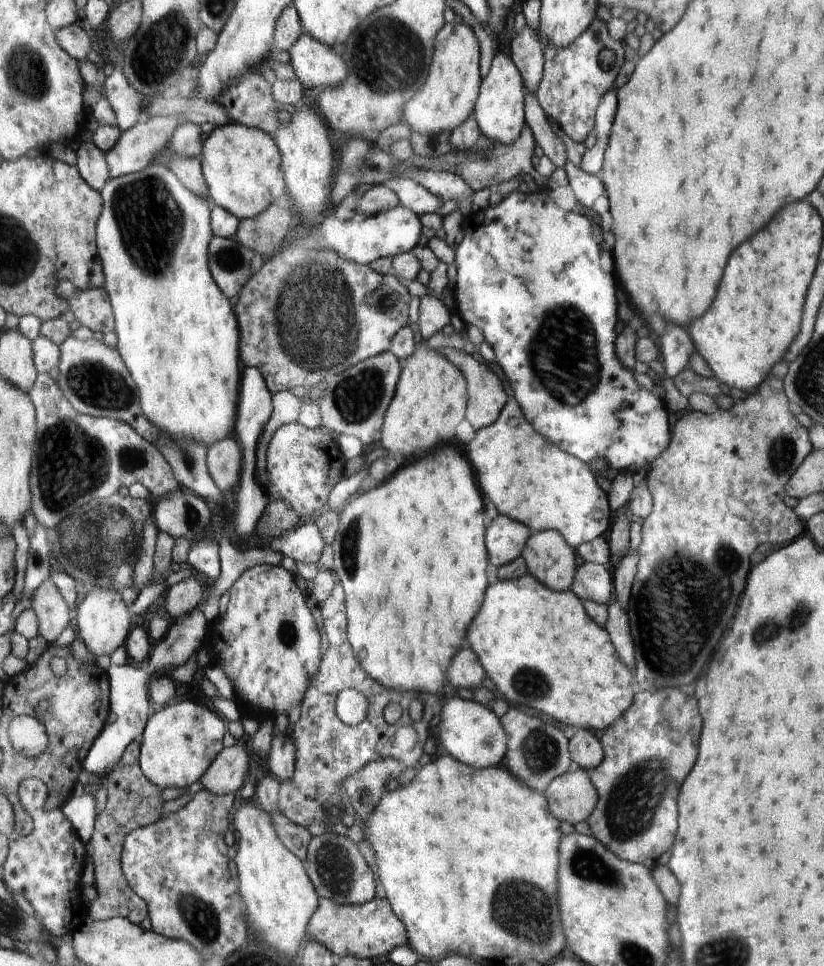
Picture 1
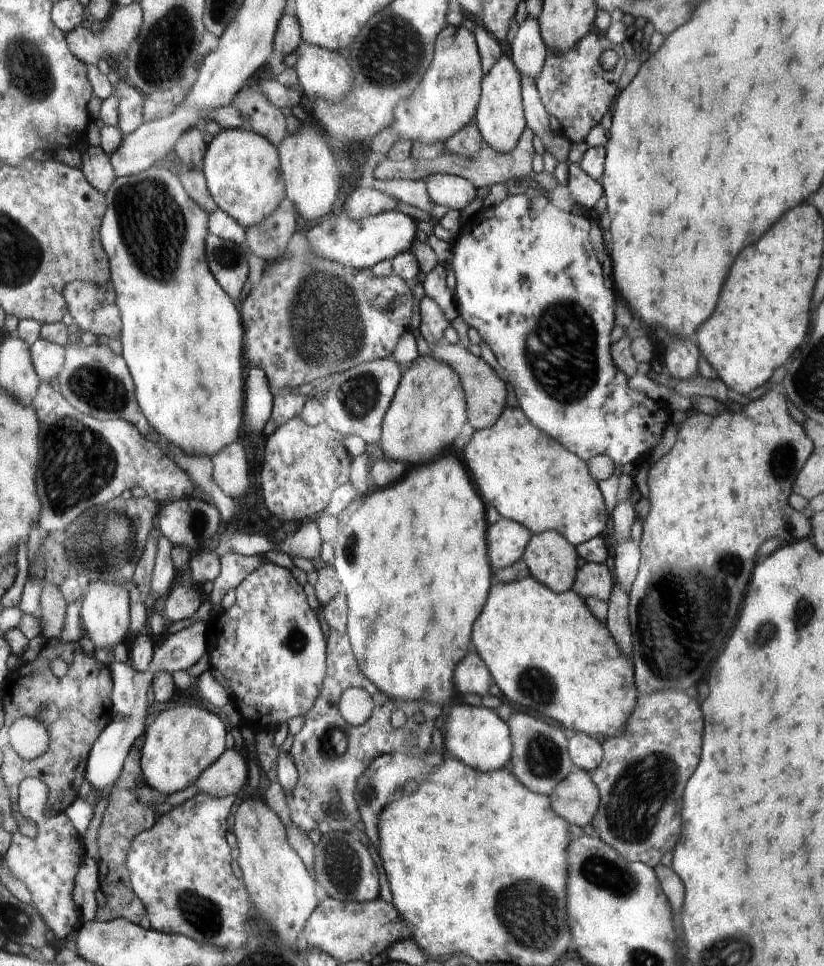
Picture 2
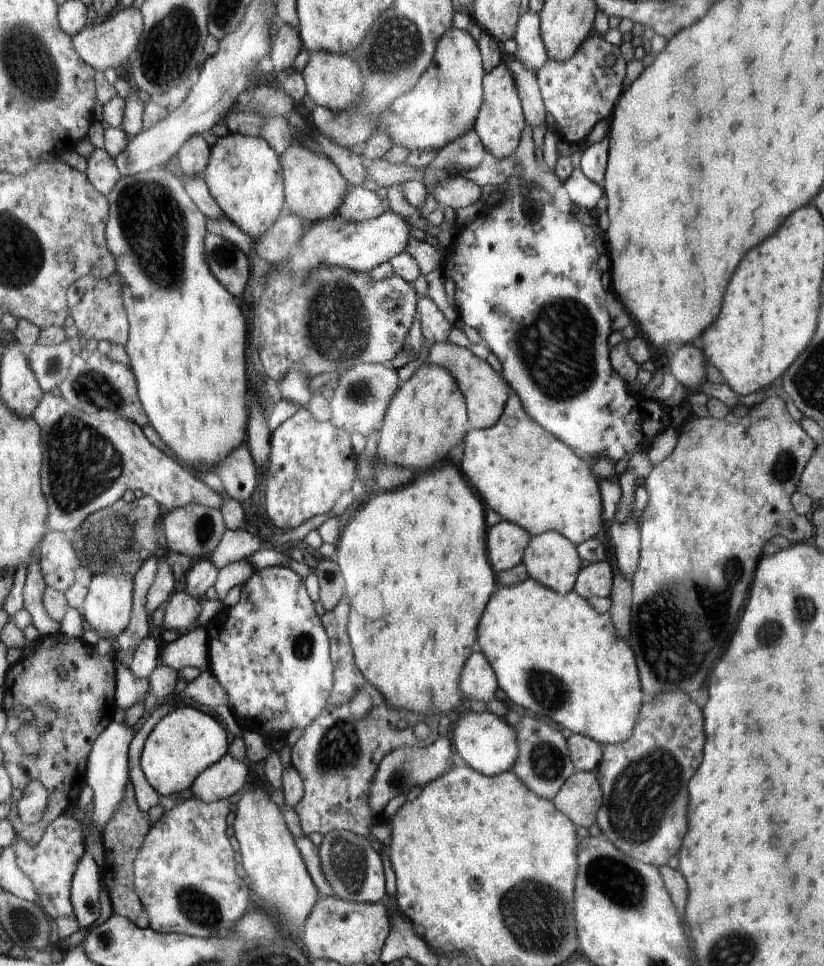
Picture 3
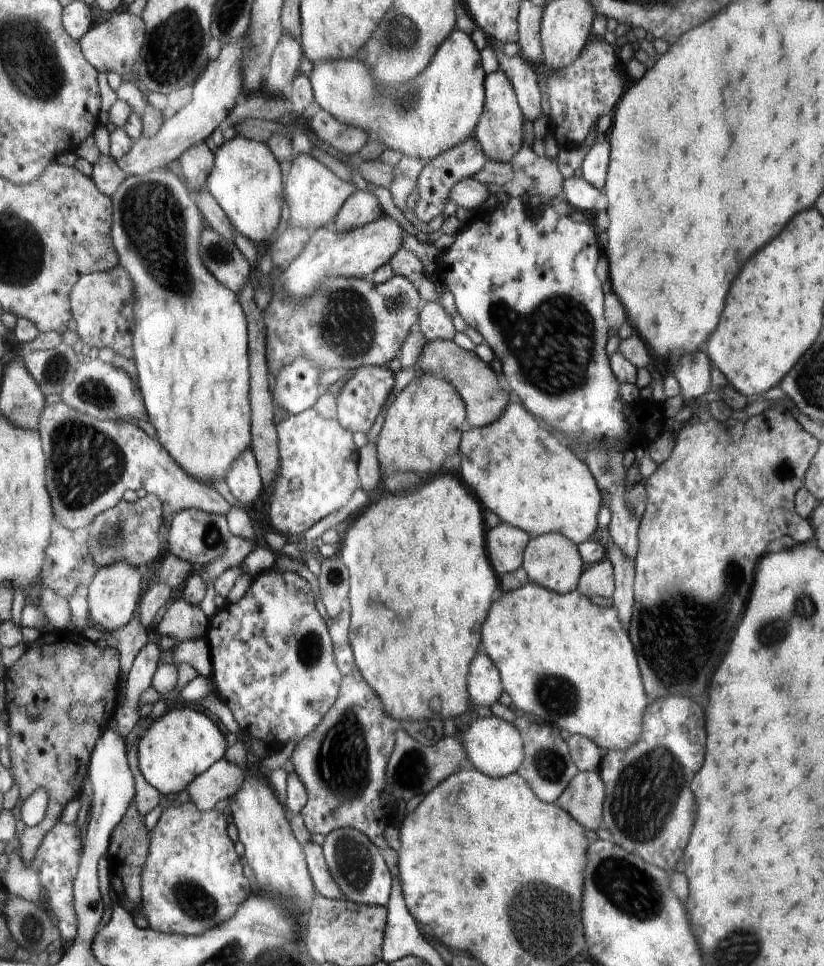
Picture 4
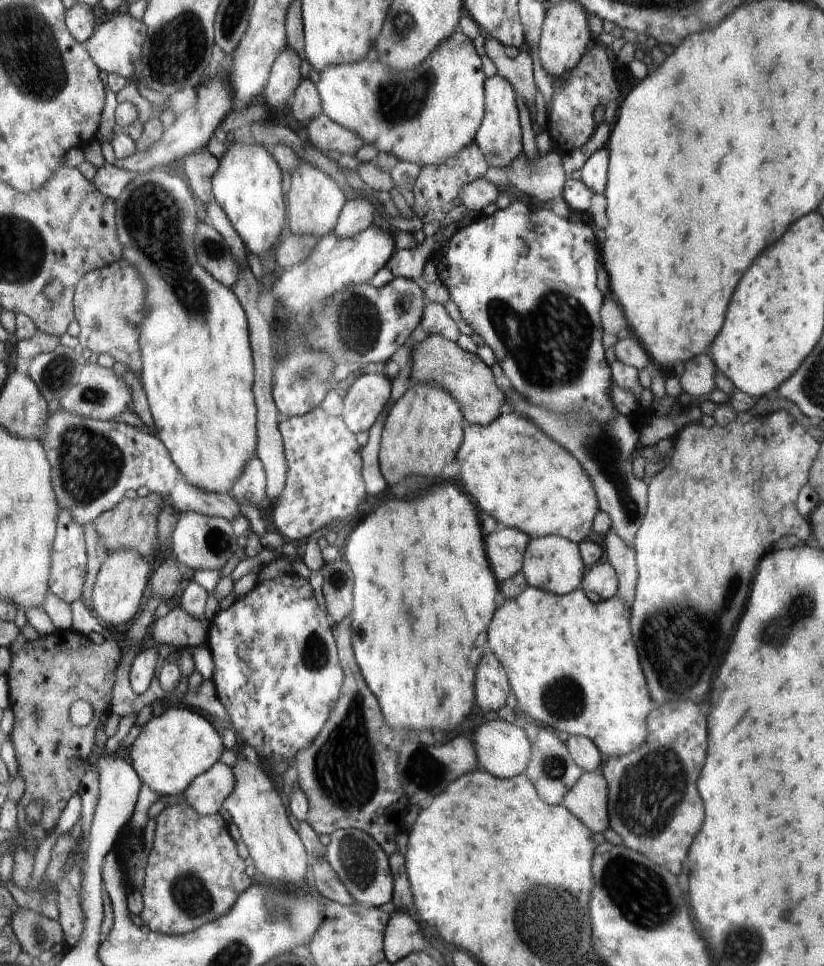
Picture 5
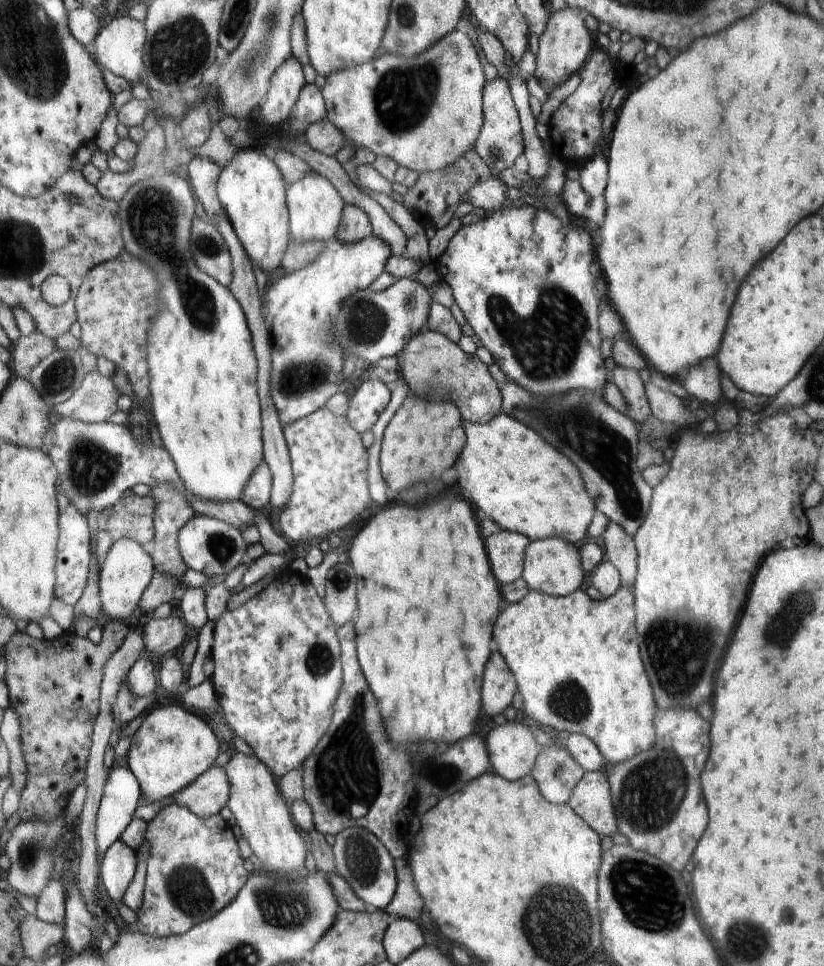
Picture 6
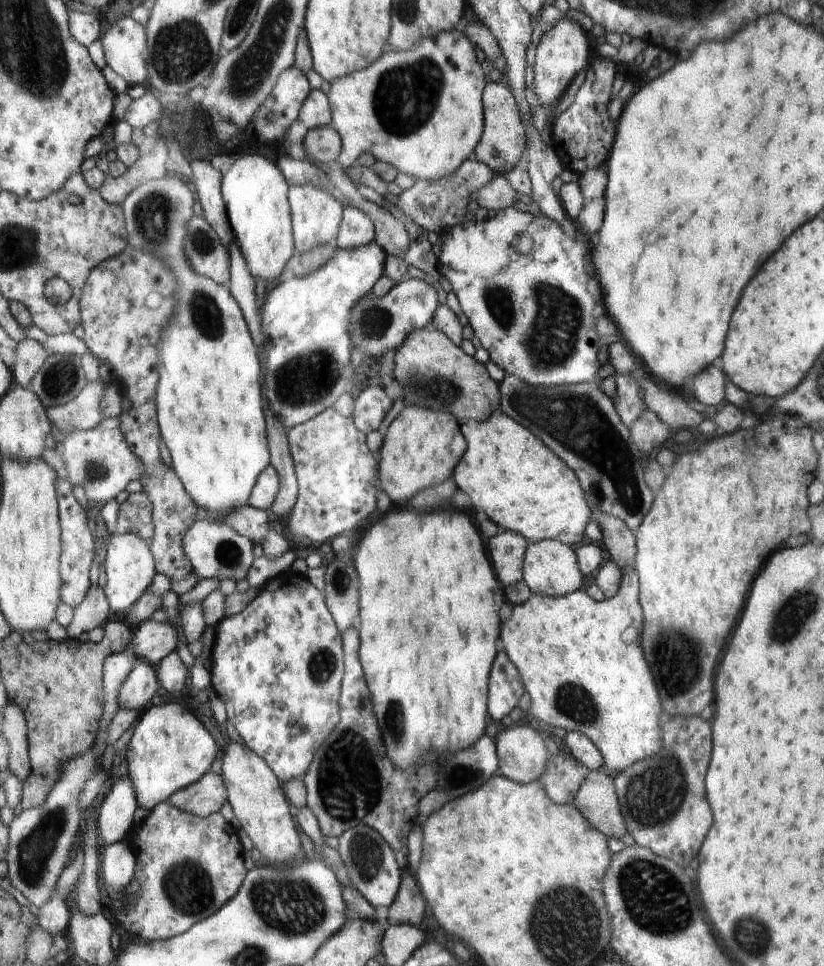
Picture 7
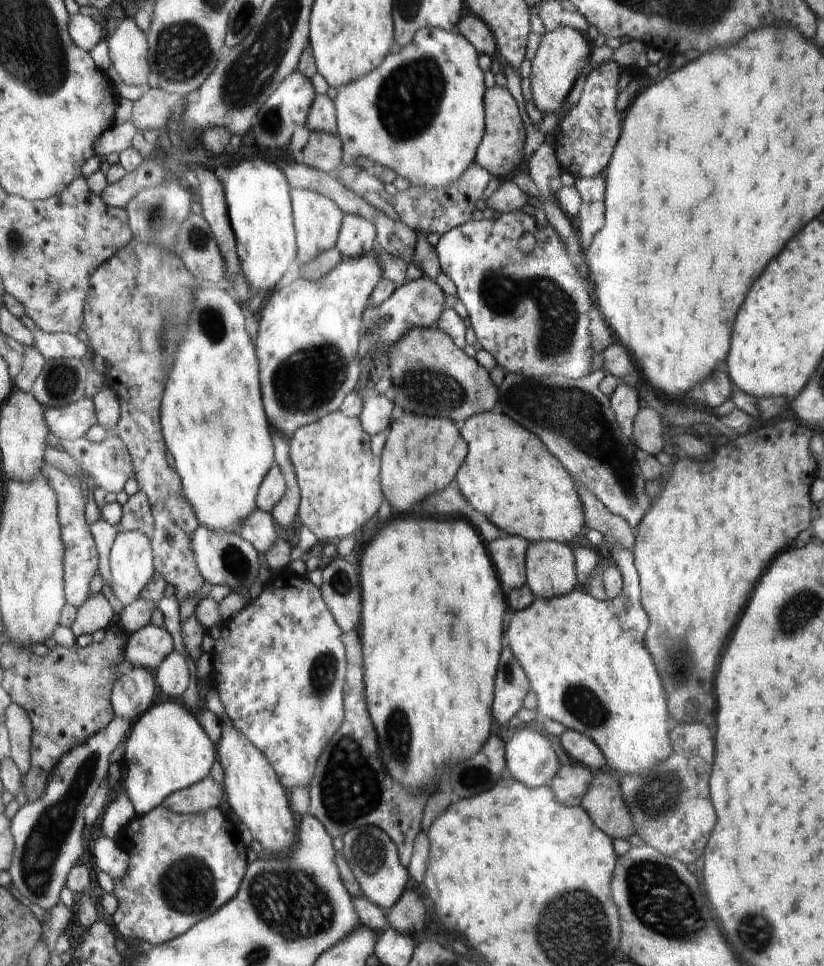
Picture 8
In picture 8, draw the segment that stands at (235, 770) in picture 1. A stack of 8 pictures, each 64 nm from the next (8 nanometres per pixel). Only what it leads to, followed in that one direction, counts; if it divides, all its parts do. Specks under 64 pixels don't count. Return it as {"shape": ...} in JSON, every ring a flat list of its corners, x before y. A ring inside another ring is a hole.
{"shape":[[210,776,194,786,172,793,163,804,181,815,201,813,209,808,220,807,225,789]]}

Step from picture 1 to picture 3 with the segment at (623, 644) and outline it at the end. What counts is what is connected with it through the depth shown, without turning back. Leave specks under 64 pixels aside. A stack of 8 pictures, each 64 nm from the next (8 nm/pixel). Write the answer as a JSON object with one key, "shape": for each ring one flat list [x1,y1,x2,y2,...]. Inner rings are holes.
{"shape":[[617,567,614,575,614,588,610,600,612,620,616,618,616,630,622,638,628,638,631,624,631,604,633,599,633,582,627,579]]}

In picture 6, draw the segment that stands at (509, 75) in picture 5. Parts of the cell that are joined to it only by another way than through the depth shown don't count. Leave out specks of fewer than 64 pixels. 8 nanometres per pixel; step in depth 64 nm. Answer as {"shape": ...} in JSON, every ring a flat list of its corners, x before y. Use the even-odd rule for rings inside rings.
{"shape":[[475,25,476,28,476,36,478,36,477,40,480,42,480,46,484,51,486,62,492,64,496,70,498,70,498,74,502,78,508,78,510,71,520,71,521,75,525,82,527,82,528,76,535,72,535,56,530,48,526,49,522,60,518,67,508,67,504,62,506,62,506,51,503,49,502,44,494,34,486,29,480,28,480,26]]}

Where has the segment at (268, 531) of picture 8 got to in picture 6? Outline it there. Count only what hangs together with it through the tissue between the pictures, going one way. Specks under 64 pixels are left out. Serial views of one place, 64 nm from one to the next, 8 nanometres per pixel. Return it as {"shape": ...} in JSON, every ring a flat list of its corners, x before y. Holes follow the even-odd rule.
{"shape":[[60,419,55,425,56,443,49,451,52,460,59,467,59,490,72,497,84,514,96,510,102,512,112,508,122,496,136,485,147,484,154,488,171,482,192,502,197,512,208,515,235,526,240,532,254,525,256,512,252,507,238,501,208,501,198,498,190,491,169,449,160,448,151,440,144,445,136,442,130,426,112,423,85,423,76,419]]}

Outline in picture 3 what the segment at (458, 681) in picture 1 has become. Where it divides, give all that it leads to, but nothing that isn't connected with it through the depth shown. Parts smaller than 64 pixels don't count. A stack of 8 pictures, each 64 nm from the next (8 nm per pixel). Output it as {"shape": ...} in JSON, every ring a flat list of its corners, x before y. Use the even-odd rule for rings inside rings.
{"shape":[[476,652,472,658,468,658,468,666,464,666,464,678,460,678,460,690,464,690,464,696,470,698,468,702,474,702,472,706,495,699,498,682,490,662,482,656,482,652]]}

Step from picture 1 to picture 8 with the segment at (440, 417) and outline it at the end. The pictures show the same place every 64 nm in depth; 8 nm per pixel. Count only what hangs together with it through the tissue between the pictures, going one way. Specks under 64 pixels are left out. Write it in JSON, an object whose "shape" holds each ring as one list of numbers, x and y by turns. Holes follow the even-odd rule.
{"shape":[[404,414,402,418,391,422,381,455,384,498,396,512,408,512,412,506,420,504,422,498,446,488,466,460,466,444,466,440,462,440,456,426,448,418]]}

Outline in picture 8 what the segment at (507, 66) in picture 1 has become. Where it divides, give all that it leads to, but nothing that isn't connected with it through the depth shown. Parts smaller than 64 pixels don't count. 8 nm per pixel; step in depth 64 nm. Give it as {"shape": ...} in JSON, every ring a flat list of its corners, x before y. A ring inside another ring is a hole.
{"shape":[[490,84,486,98,487,107,487,134,483,137,478,148,475,162,486,169,492,177,506,180,506,176,516,168,516,160,524,158,524,140,526,140,526,126,518,112,514,98,510,96,507,88]]}

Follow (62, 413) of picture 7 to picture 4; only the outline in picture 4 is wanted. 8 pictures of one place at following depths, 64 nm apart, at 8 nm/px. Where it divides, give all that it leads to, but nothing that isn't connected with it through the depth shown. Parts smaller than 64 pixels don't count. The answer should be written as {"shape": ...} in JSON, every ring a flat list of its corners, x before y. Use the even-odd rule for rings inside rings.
{"shape":[[99,357,82,358,75,380,65,388,62,400,66,401,68,406,103,421,122,421,130,418,150,420,140,384,138,386,132,380,132,376,124,370,112,364,106,364]]}

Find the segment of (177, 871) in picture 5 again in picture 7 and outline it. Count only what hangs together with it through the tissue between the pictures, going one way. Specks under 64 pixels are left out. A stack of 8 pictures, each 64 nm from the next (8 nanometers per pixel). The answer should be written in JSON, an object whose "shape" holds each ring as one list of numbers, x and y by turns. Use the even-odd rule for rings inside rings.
{"shape":[[170,801,158,805,143,823,137,824,134,830,131,829,131,832,126,838,126,842,137,850,138,866,137,875,126,890,127,893,134,894,135,901,132,904,123,905,124,908,119,906,115,909,116,919,119,924,121,924,126,931,135,934,135,937,138,936,146,941,168,940,186,934,195,924,215,915,230,901,234,901,236,892,238,892,238,888,240,888,240,884,244,882,244,876,246,876,246,866,244,866,244,858,240,856,240,854,242,854,242,846,240,846,240,840,238,840,238,836,236,836,237,831,236,826,228,822,222,812,201,817,175,807]]}

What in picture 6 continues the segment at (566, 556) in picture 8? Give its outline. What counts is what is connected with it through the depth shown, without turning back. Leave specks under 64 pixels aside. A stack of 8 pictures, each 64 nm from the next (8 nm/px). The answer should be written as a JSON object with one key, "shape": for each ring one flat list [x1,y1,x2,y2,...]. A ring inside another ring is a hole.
{"shape":[[558,537,531,541,527,548,524,565,524,582,530,591,540,591,547,595,568,596,578,590,584,582,584,572,580,566,578,548]]}

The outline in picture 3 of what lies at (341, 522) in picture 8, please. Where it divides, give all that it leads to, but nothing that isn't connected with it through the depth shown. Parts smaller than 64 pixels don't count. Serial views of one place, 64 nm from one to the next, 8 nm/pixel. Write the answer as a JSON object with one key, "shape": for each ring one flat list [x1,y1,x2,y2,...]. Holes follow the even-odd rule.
{"shape":[[308,407,298,409,272,431,270,462,267,474,264,474,266,508,272,524,282,532,332,510,338,498,351,490,355,478,356,454,350,444,350,433,334,426,330,420,320,422]]}

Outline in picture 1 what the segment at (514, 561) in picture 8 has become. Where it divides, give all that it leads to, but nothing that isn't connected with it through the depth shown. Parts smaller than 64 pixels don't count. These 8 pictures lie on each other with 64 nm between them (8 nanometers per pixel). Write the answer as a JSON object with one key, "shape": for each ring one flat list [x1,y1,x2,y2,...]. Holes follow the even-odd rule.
{"shape":[[498,516,492,526,488,526,488,550,492,550,492,564,502,566,521,556,531,533,529,526]]}

